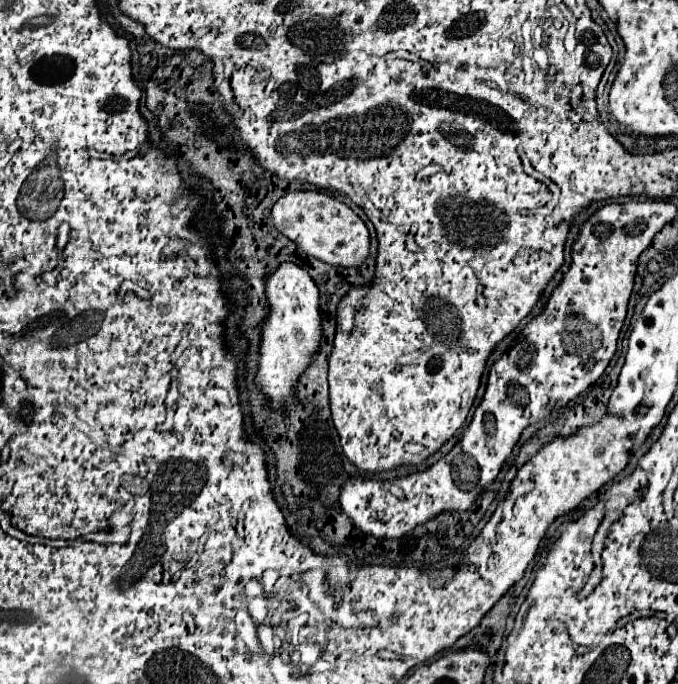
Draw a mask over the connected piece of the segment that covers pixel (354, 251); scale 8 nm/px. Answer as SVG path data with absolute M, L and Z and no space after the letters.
M297 190L281 196L273 206L275 228L291 238L303 252L331 266L361 266L369 254L369 232L361 218L343 202L319 190Z

